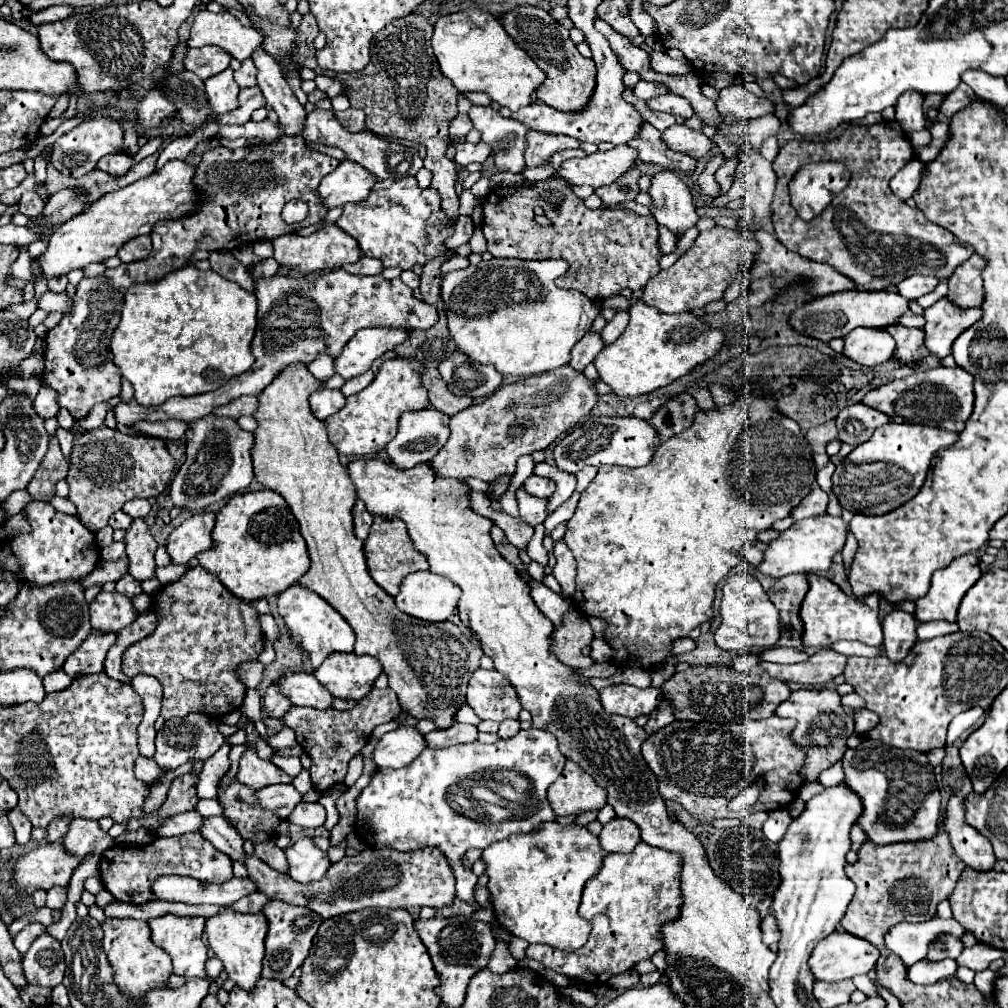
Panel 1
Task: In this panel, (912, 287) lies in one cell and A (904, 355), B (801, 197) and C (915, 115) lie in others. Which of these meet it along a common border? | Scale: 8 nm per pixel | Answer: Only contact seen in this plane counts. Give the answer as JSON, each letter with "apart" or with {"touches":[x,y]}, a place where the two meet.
{"A":"apart","B":"apart","C":"apart"}

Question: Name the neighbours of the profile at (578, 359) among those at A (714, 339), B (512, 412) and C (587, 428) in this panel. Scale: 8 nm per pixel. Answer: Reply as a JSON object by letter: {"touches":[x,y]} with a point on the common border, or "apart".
{"A":{"touches":[596,354]},"B":{"touches":[573,368]},"C":"apart"}

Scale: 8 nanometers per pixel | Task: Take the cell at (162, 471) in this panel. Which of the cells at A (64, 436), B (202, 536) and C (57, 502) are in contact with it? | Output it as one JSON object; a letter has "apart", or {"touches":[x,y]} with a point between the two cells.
{"A":{"touches":[72,446]},"B":"apart","C":{"touches":[73,504]}}

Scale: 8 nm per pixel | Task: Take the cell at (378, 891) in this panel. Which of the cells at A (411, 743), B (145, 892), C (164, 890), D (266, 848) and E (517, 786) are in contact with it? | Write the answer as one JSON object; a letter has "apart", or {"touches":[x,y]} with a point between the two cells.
{"A":"apart","B":{"touches":[215,847]},"C":{"touches":[253,883]},"D":{"touches":[269,865]},"E":{"touches":[420,848]}}

